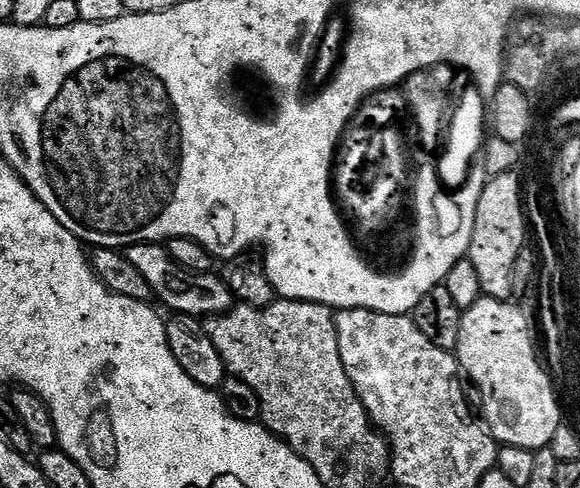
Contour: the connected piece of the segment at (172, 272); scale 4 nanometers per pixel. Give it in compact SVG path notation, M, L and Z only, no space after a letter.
M136 243L133 247L127 248L126 254L130 265L135 265L141 271L142 277L146 277L146 281L150 281L150 289L153 296L157 300L161 299L169 307L169 312L177 315L211 317L214 315L223 315L225 311L229 311L234 306L232 291L224 284L224 280L219 274L188 271L182 265L178 265L178 261L174 261L174 257L170 257L167 246L158 243Z

